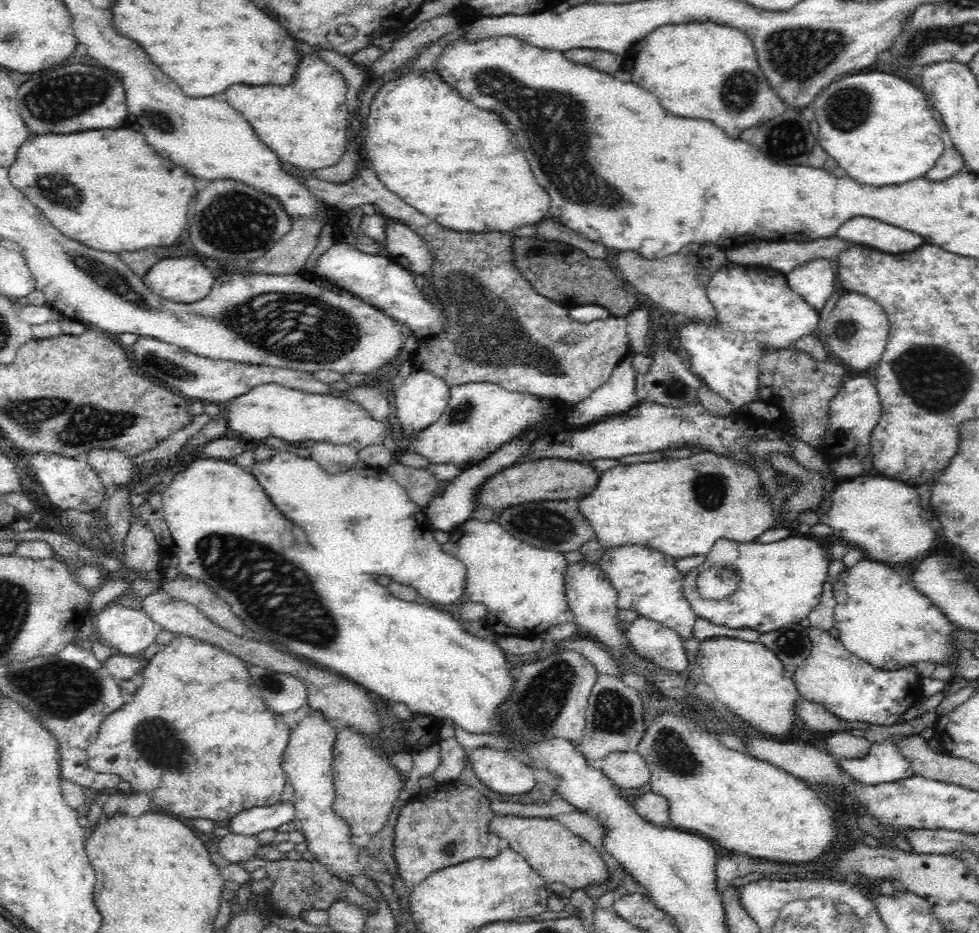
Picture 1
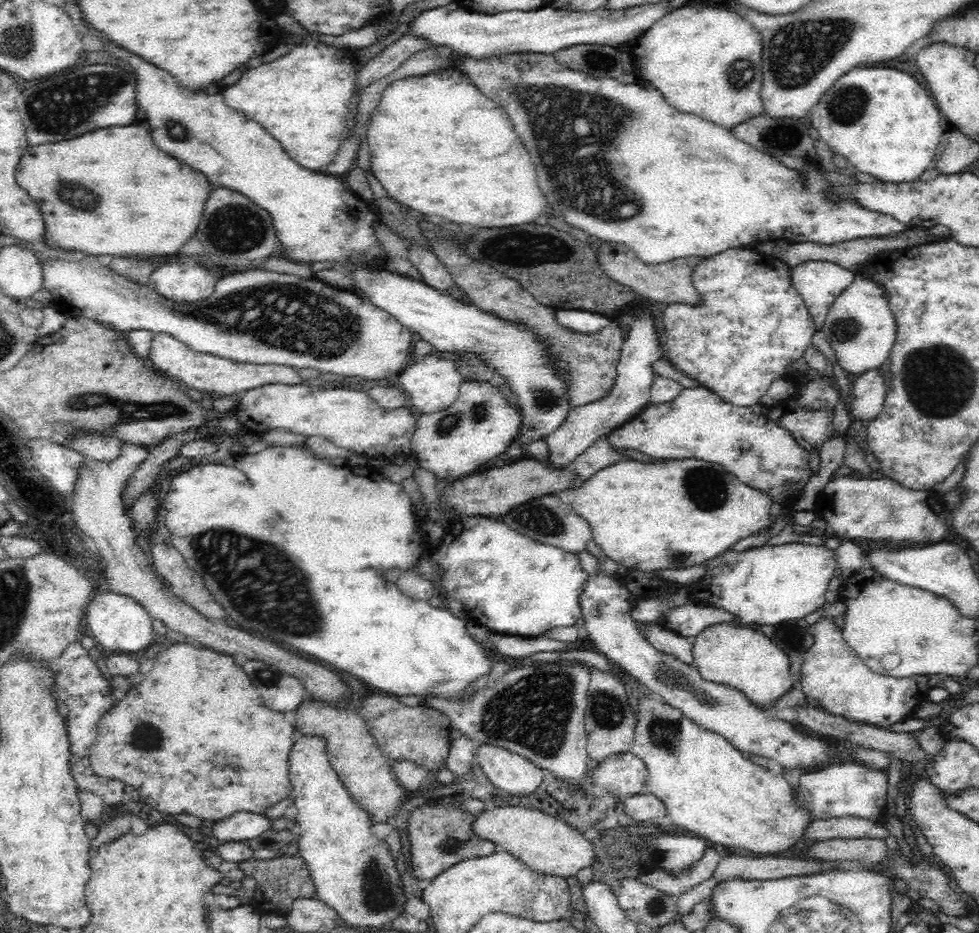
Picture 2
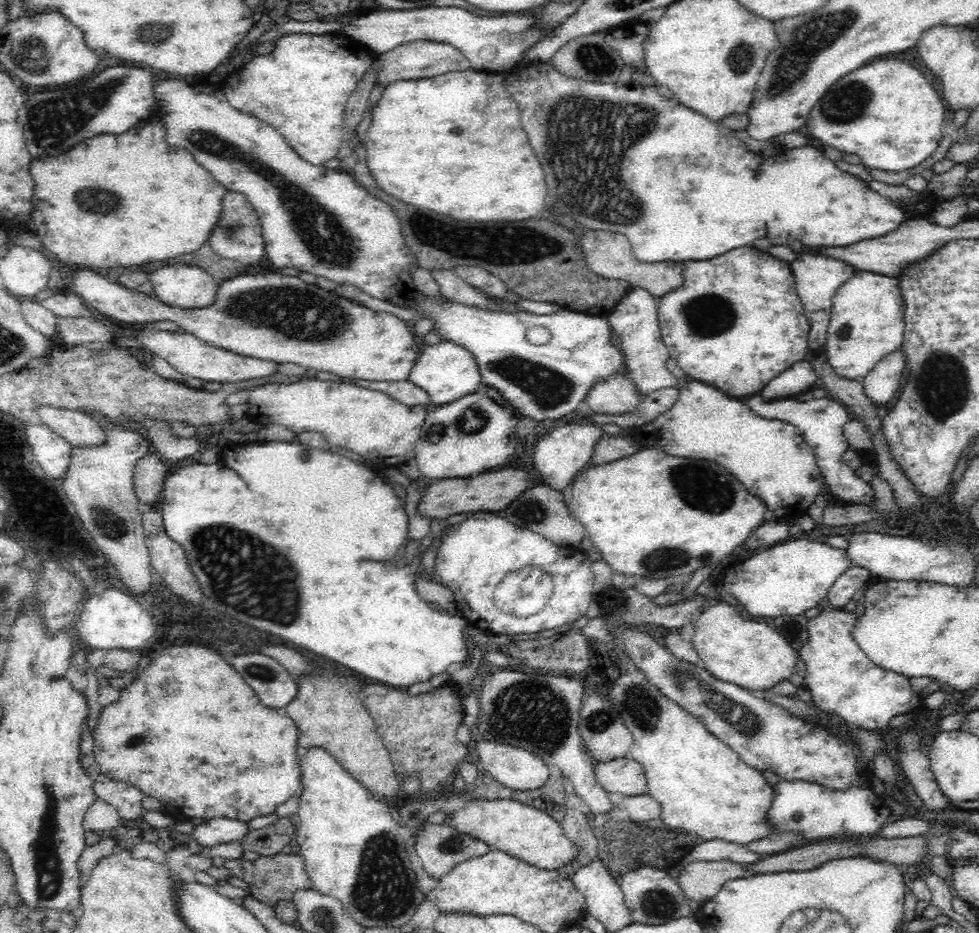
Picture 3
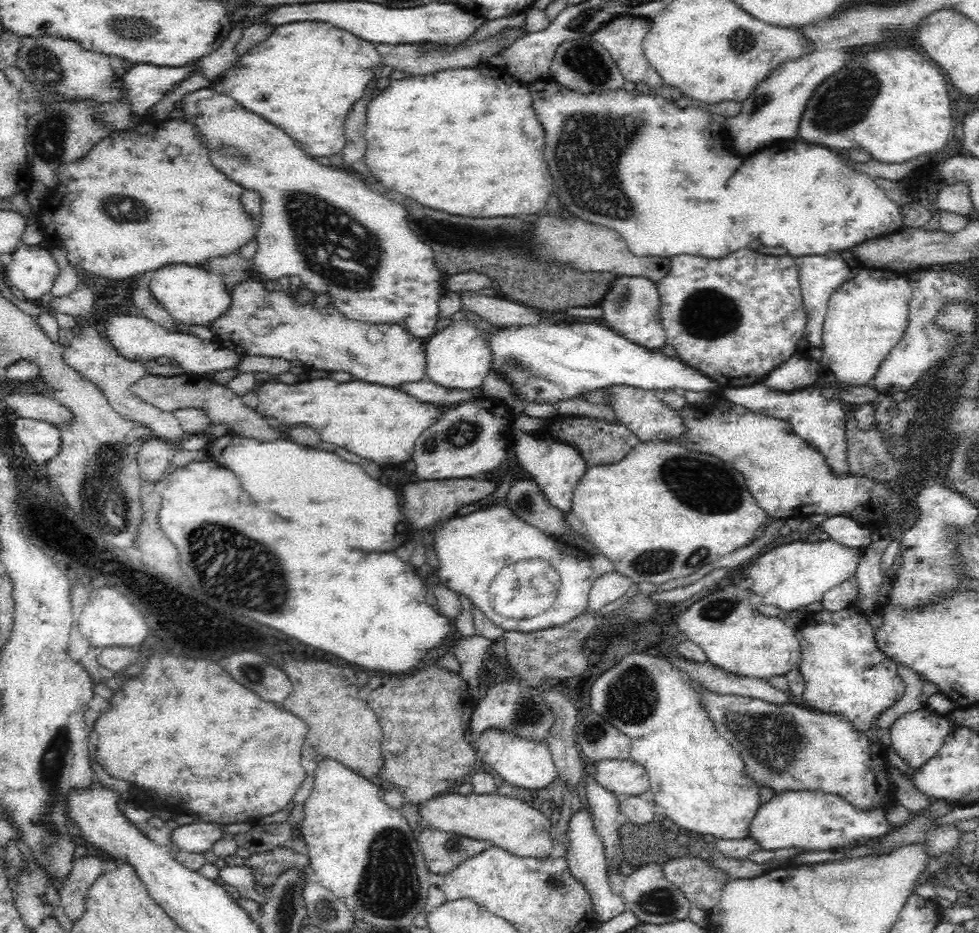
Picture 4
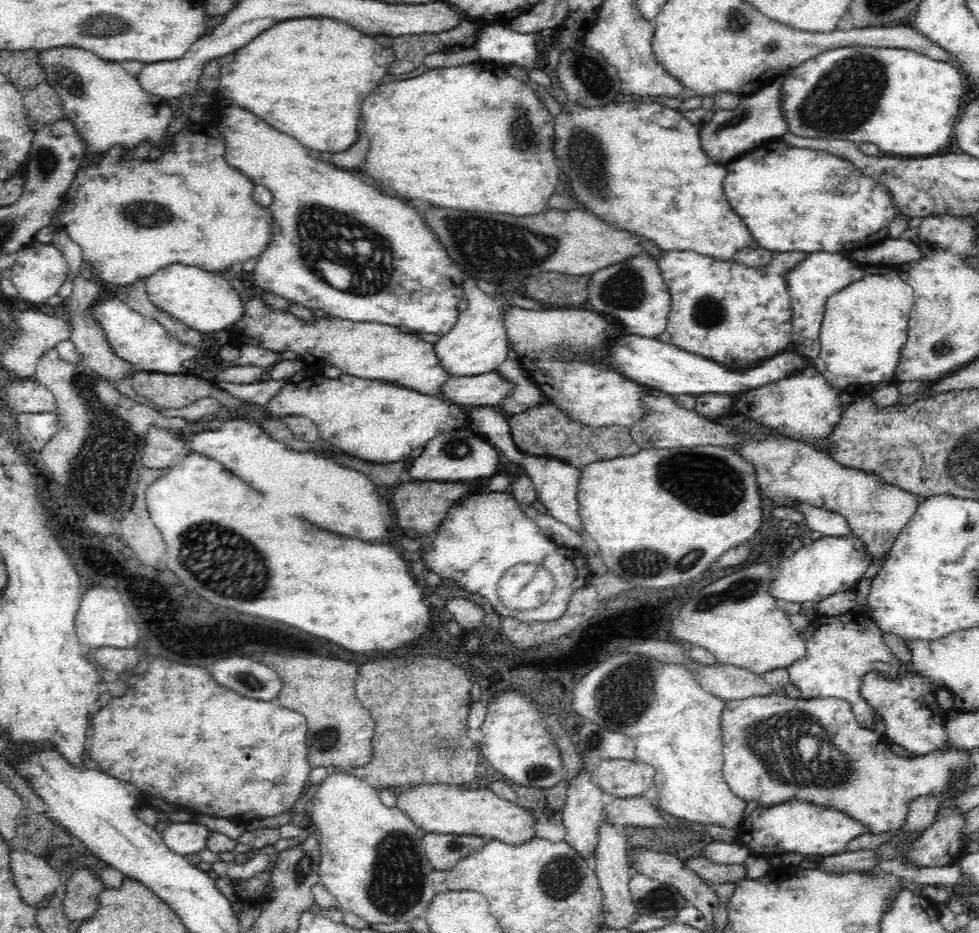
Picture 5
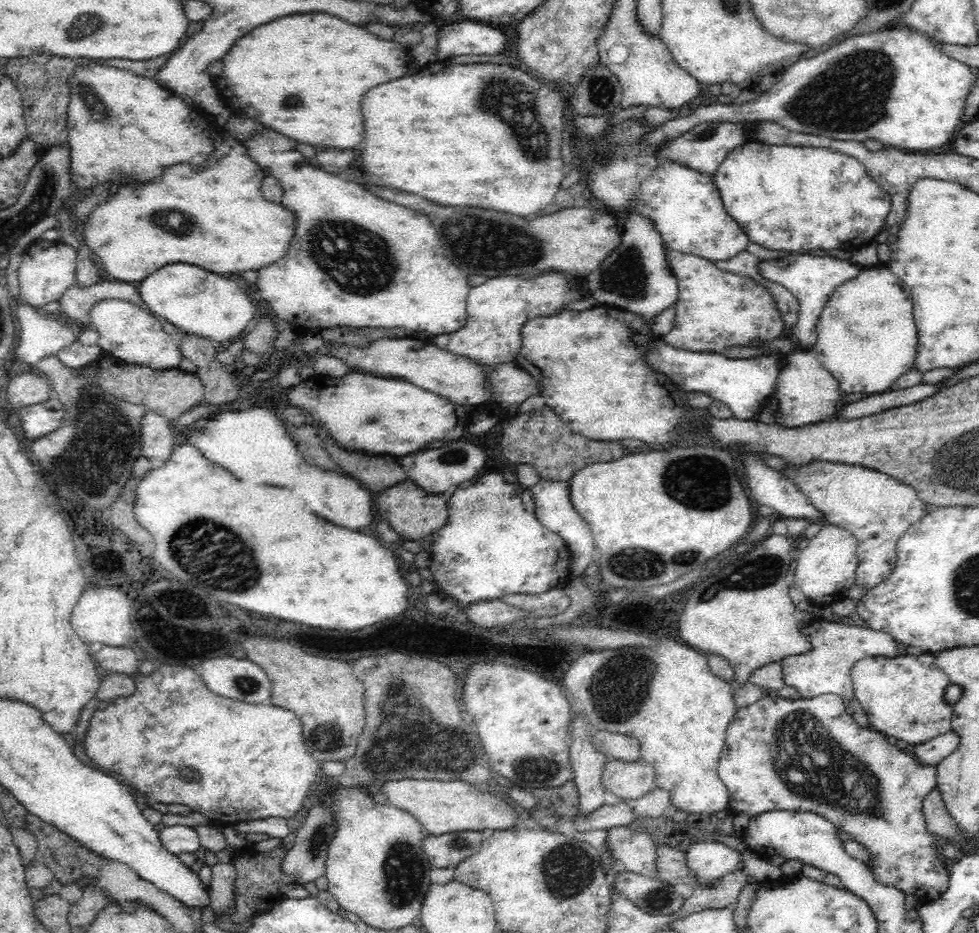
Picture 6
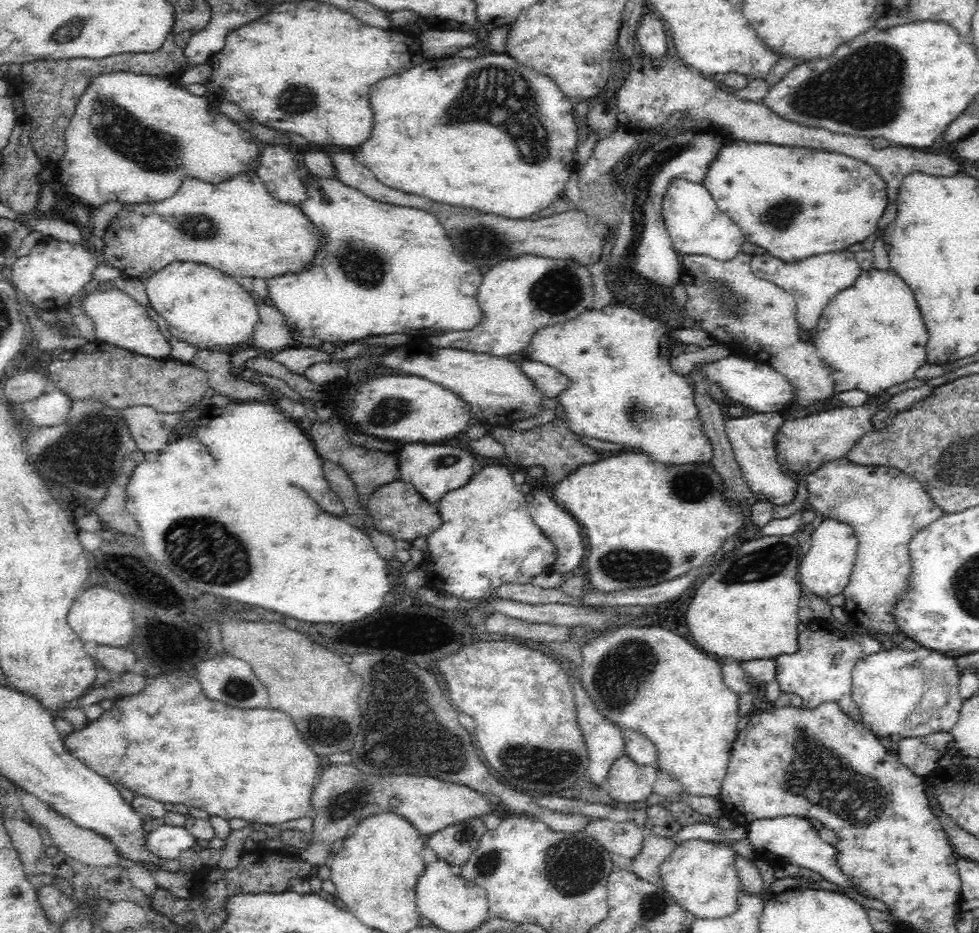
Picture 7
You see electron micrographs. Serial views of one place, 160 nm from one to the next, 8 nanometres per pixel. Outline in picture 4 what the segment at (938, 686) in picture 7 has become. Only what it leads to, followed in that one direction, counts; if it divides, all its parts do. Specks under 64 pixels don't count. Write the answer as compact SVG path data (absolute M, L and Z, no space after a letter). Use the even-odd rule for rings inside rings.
M927 705L898 716L889 728L891 748L908 762L910 770L928 762L951 733L953 728L945 715L934 712Z

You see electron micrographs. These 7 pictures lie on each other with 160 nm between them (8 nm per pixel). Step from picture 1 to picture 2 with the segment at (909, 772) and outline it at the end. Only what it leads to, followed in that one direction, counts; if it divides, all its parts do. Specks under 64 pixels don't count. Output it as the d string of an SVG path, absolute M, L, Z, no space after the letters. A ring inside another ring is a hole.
M860 764L830 765L824 770L804 773L798 785L790 790L790 803L804 807L810 819L856 817L880 823L885 818L887 796L887 770L864 767Z

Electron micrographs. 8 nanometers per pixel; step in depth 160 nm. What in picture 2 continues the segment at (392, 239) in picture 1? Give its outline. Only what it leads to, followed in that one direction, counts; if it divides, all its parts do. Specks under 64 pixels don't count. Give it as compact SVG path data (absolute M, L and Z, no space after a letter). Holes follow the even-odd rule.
M412 246L409 248L410 260L416 270L422 275L423 281L440 292L448 292L454 288L456 282L451 272L439 261L436 255L427 250Z

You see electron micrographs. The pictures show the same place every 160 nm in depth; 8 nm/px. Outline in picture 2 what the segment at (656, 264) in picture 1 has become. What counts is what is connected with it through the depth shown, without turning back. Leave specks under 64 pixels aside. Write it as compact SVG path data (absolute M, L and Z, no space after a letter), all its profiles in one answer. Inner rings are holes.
M604 242L598 248L598 262L600 268L610 276L612 280L629 286L634 292L646 296L648 300L654 302L662 302L662 304L672 304L672 302L683 302L684 304L698 304L700 302L700 295L696 287L692 284L692 270L694 266L698 266L701 258L686 257L670 262L660 263L657 265L649 265L642 262L637 255L622 243Z

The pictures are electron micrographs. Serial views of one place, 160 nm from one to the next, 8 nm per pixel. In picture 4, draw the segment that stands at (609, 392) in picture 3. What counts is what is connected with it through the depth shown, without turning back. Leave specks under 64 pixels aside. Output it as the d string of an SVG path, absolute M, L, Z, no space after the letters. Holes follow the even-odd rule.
M614 386L610 390L609 402L616 418L638 437L640 443L680 440L687 431L678 411L662 402L652 390L641 390L632 386Z

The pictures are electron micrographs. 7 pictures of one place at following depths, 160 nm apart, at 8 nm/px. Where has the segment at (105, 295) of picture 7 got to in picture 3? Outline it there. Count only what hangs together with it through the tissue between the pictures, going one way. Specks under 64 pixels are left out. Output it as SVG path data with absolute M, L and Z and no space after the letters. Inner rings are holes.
M136 329L134 330L134 339L143 344L145 350L164 358L180 374L190 376L190 378L200 378L205 382L240 382L240 380L270 376L276 370L275 362L236 354L219 346L206 344L193 334L182 331Z

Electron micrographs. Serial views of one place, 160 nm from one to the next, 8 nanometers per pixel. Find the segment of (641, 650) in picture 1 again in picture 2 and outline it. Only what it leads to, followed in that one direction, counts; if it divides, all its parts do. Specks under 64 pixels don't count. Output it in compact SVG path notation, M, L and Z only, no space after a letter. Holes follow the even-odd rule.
M657 623L646 625L643 631L648 642L660 652L674 656L688 665L694 665L692 640L665 629Z

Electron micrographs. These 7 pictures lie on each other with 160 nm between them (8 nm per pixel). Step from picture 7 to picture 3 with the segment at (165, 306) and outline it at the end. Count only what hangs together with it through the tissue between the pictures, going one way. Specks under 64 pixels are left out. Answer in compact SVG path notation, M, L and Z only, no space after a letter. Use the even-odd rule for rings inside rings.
M164 266L148 276L153 295L170 307L203 309L216 300L218 283L202 268Z

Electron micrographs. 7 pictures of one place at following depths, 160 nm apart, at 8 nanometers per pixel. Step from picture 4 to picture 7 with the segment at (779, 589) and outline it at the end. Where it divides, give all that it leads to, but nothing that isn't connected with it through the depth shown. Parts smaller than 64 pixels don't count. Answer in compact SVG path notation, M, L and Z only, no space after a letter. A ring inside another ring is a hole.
M824 518L812 534L810 549L800 559L800 585L826 600L831 596L843 594L855 565L858 550L860 548L857 536L849 524L834 518Z

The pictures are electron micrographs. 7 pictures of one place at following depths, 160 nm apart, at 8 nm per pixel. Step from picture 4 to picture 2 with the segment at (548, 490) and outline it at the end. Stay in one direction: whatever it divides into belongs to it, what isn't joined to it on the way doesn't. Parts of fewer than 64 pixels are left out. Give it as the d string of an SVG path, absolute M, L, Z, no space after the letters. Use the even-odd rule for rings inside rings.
M642 304L642 308L634 306L628 314L618 316L616 322L622 324L625 340L618 361L618 376L614 388L610 394L596 402L571 408L562 426L544 438L548 451L546 463L552 469L561 471L570 468L574 460L586 452L598 439L606 437L613 430L625 425L649 405L652 383L657 376L652 366L664 356L654 318L650 310L644 308Z

